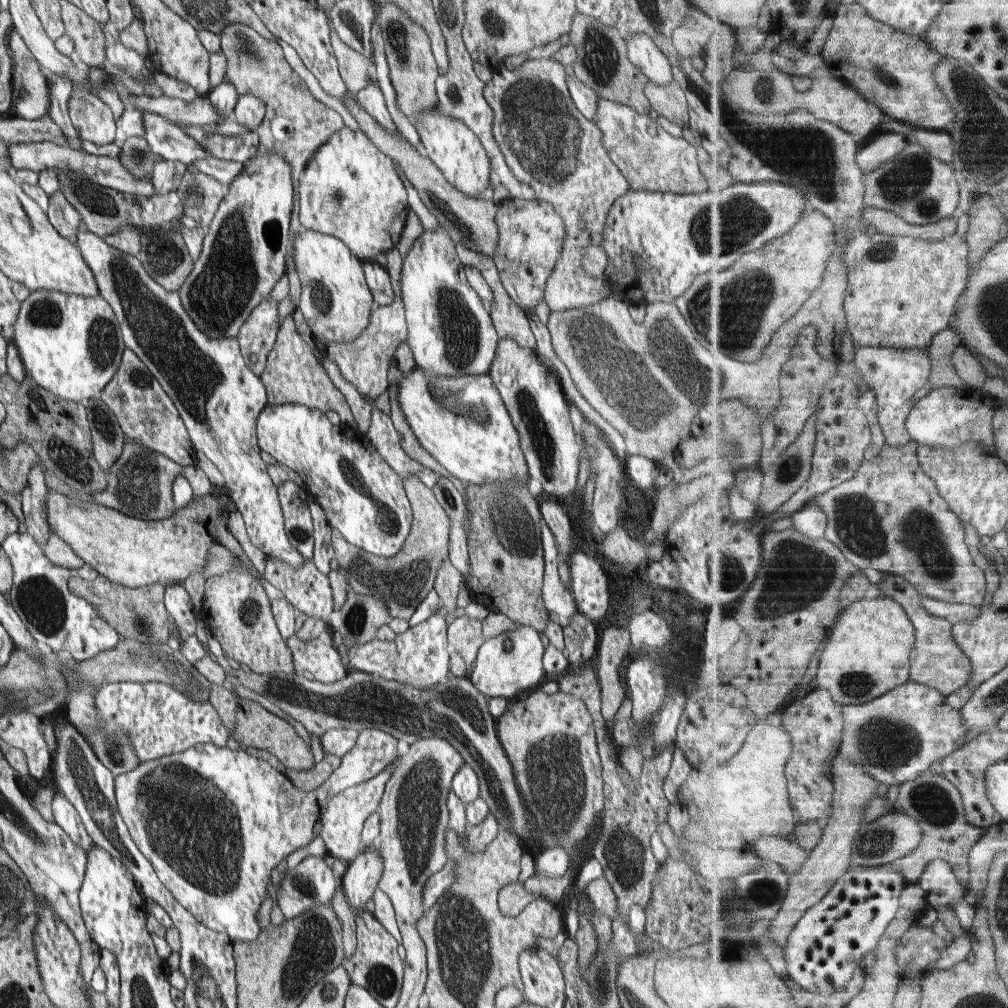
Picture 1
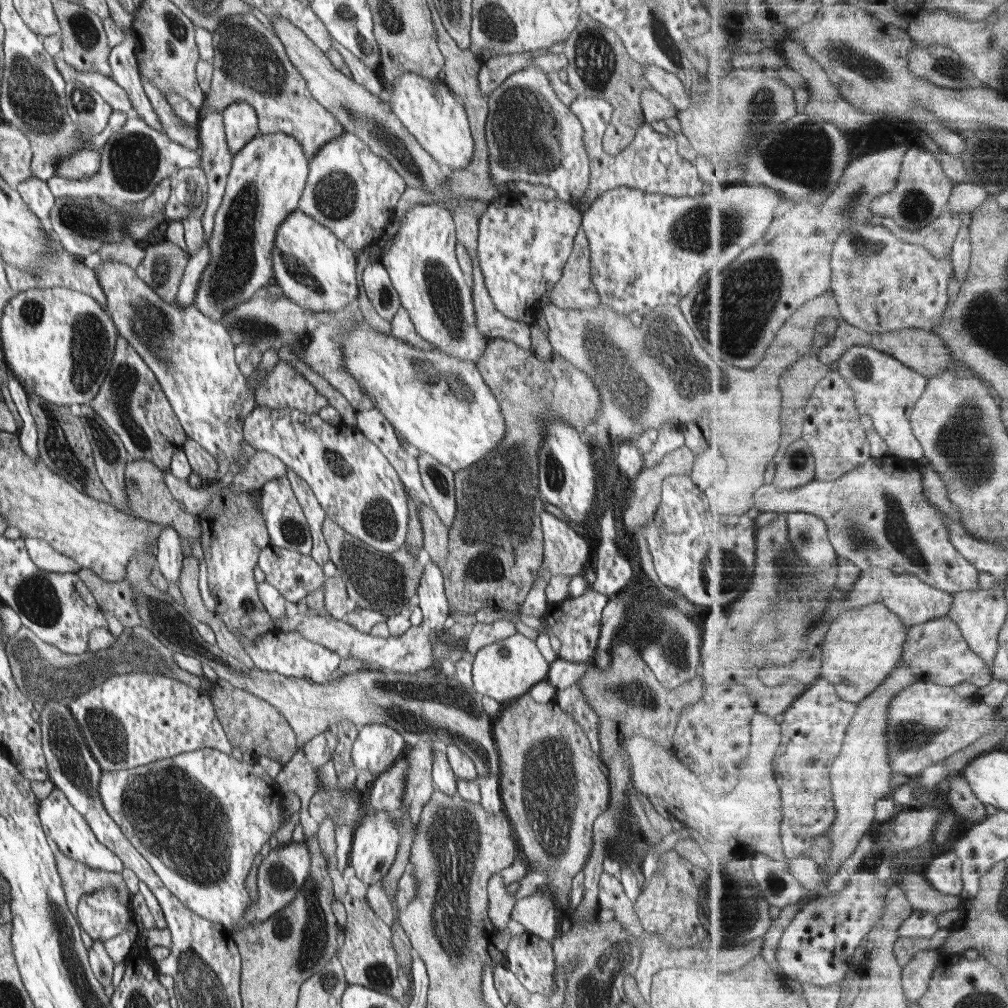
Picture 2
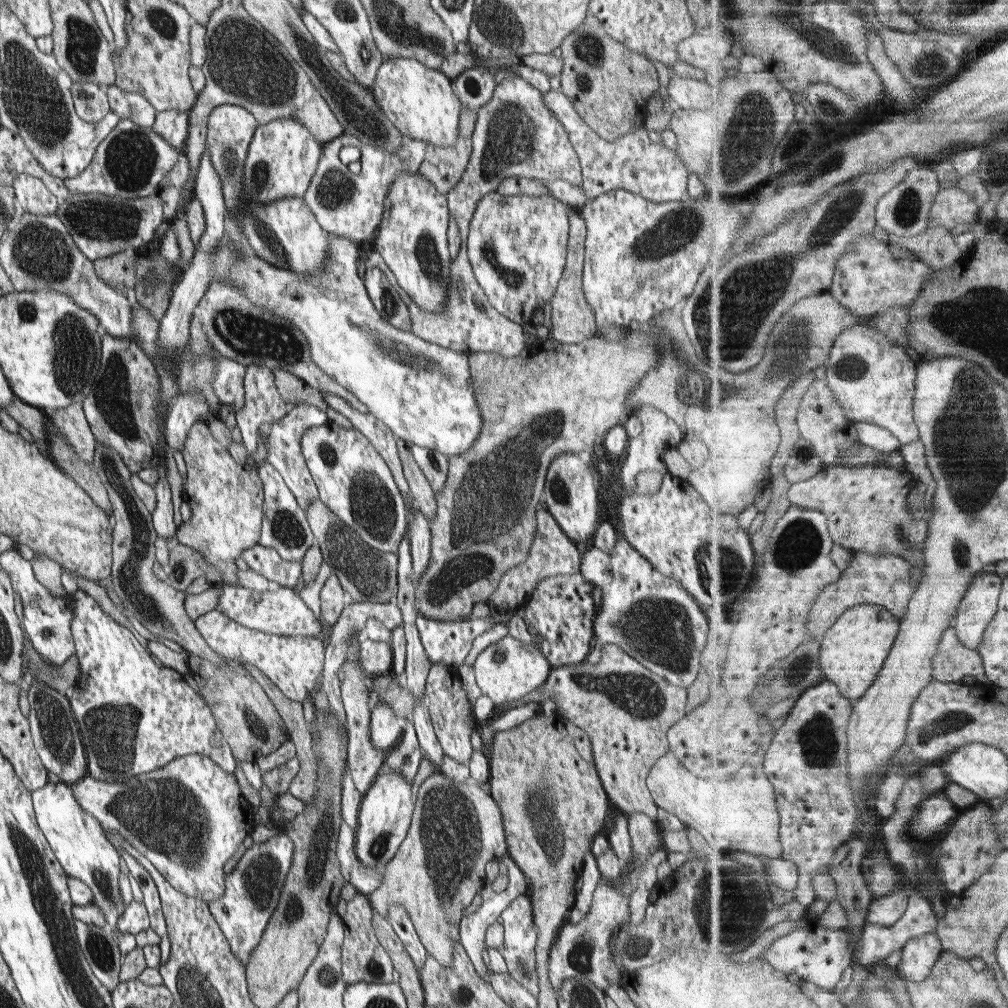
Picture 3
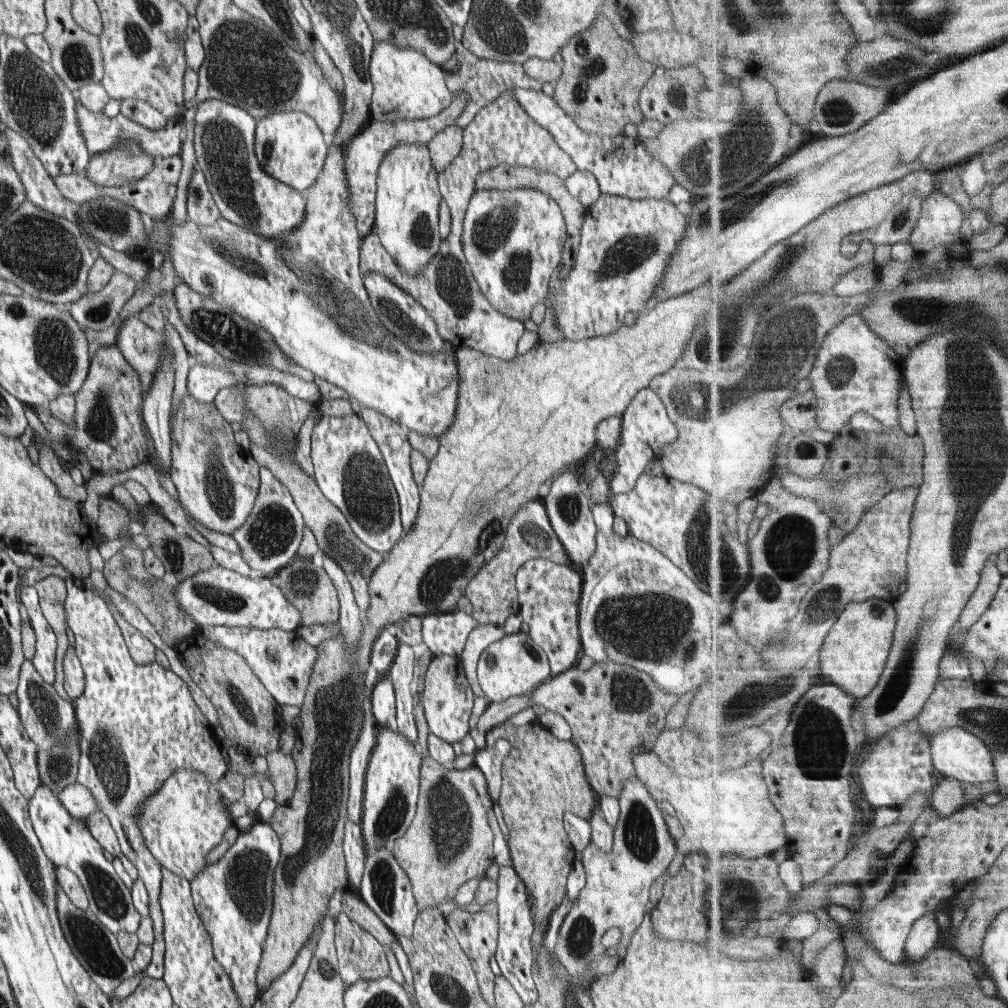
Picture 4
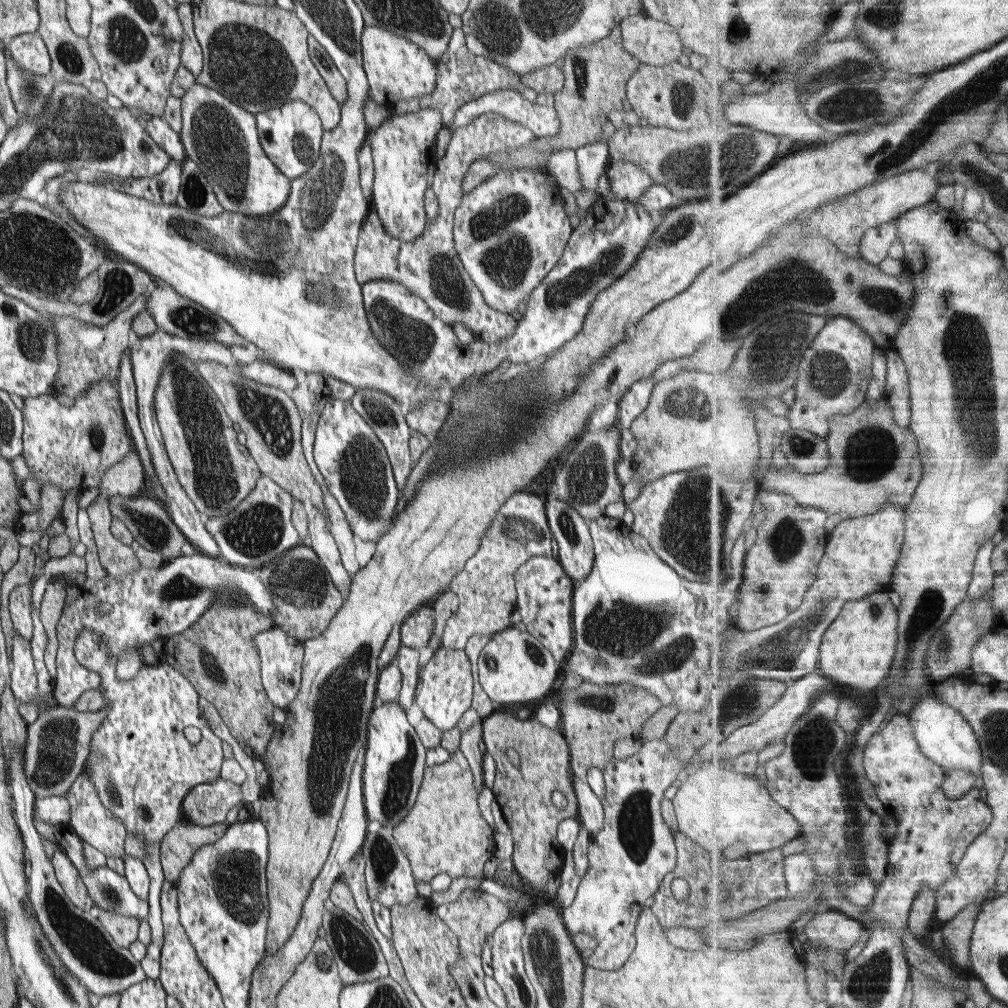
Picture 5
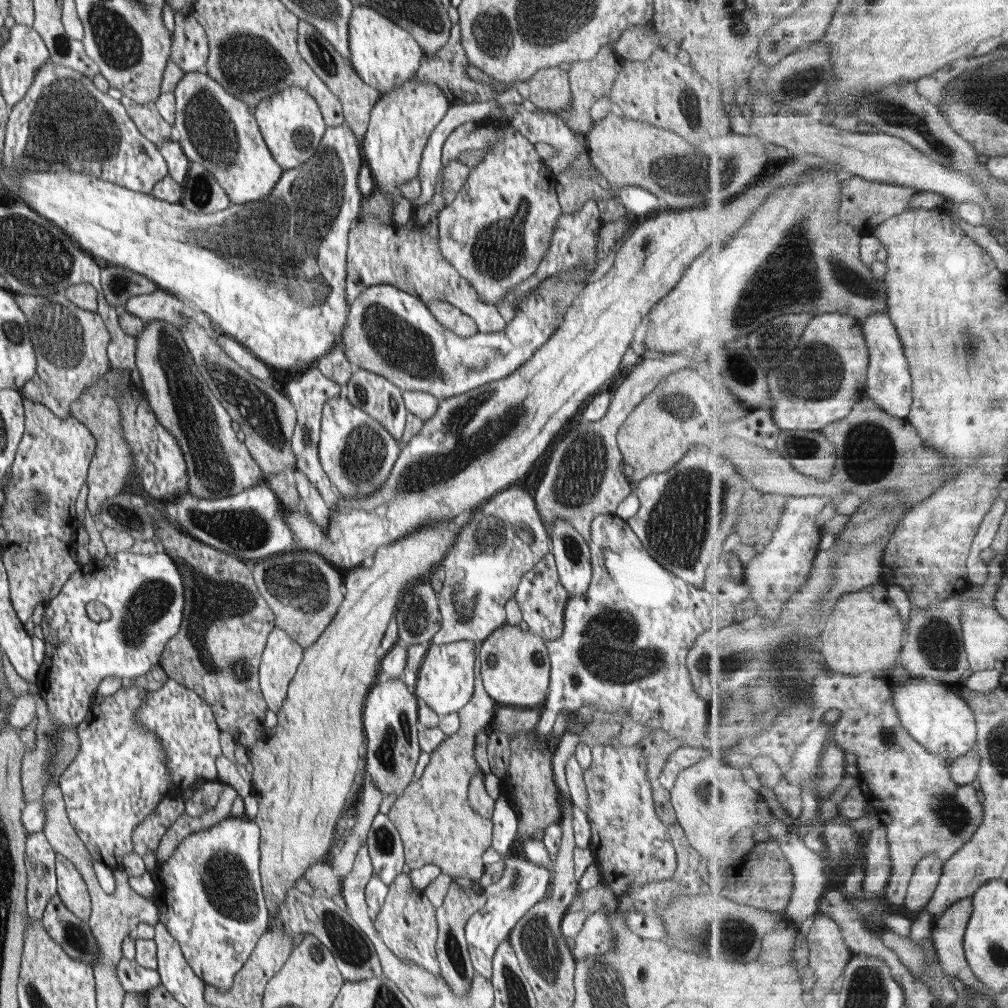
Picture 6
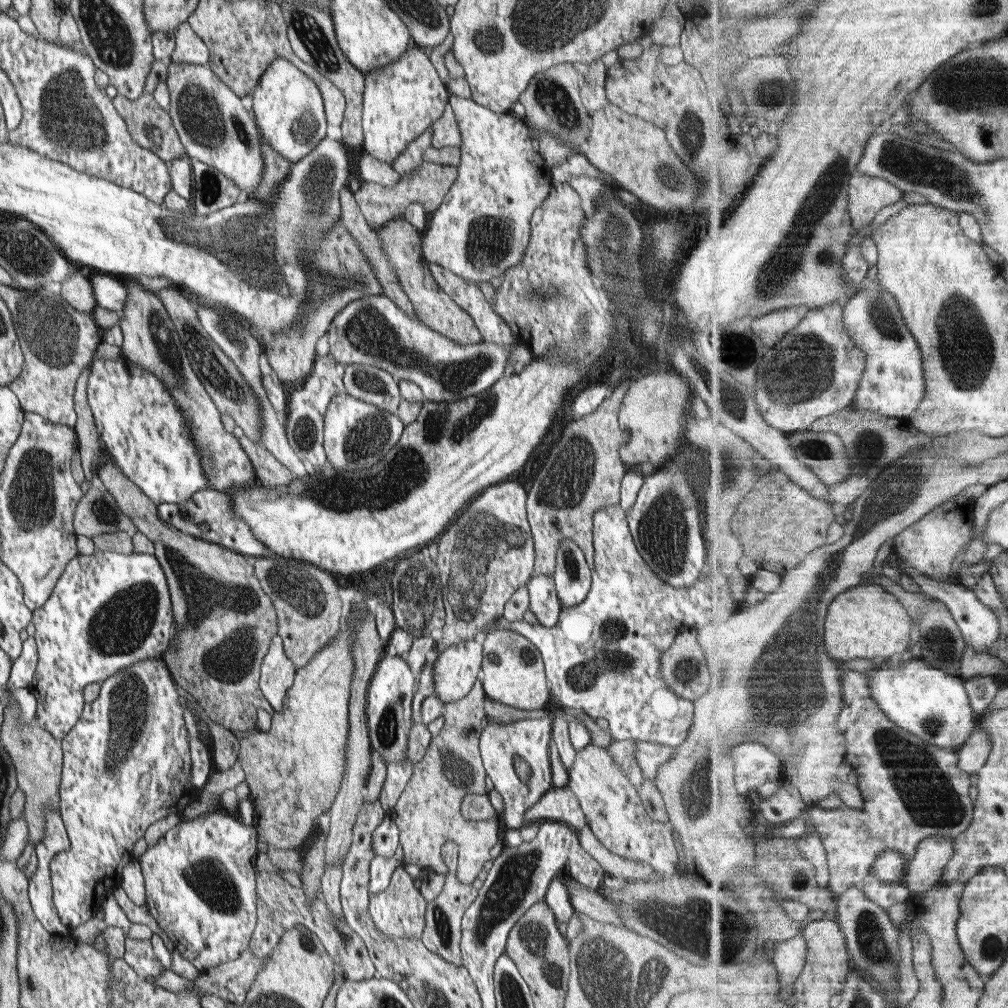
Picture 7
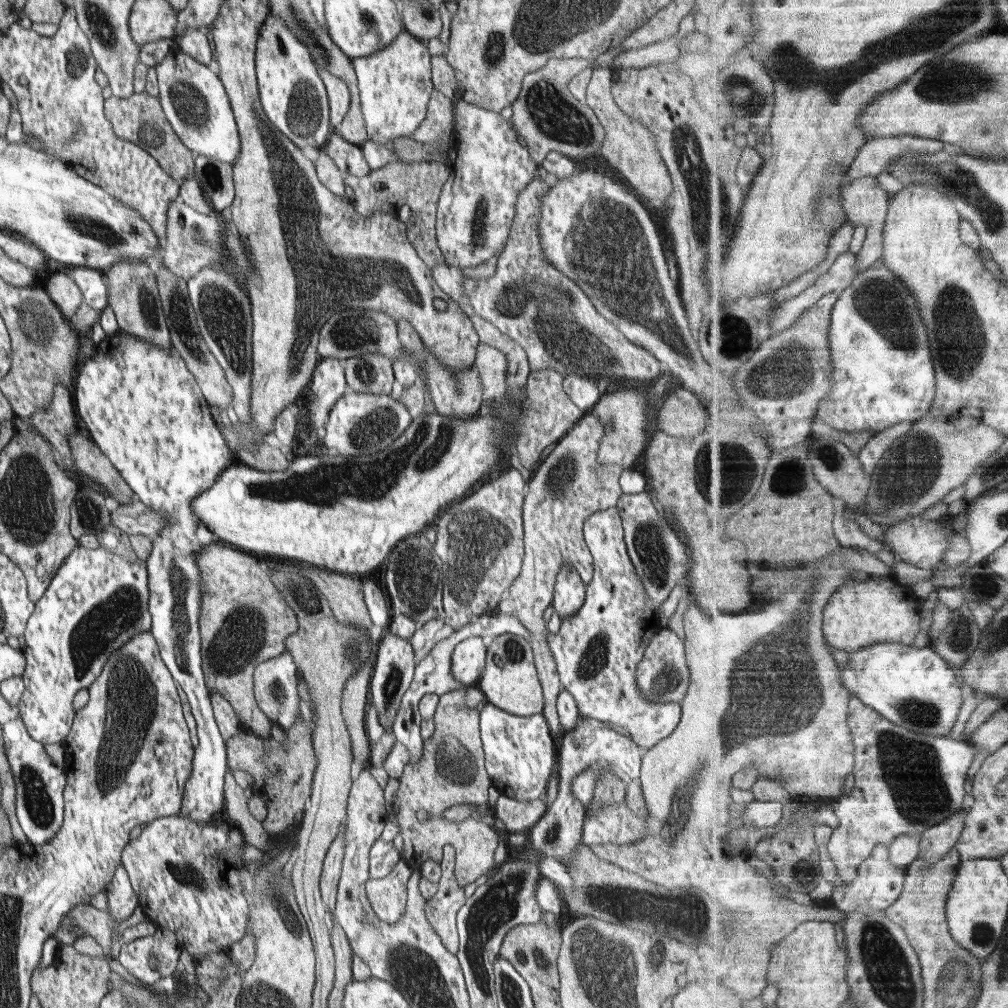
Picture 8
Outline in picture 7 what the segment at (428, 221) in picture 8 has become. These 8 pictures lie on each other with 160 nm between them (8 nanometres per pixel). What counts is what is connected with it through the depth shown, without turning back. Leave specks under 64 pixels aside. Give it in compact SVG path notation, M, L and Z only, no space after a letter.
M424 161L412 172L402 173L401 180L394 186L361 181L361 187L353 194L356 209L375 231L379 230L385 222L403 217L407 206L413 202L421 202L430 216L440 206L457 176L457 166Z

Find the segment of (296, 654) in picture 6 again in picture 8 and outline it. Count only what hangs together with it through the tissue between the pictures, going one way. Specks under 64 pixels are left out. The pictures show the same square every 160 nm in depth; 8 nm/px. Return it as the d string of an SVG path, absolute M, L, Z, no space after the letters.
M284 651L278 656L272 657L255 666L254 692L260 710L264 712L274 725L286 730L295 723L297 708L299 707L299 696L297 684L299 680L296 663L289 651Z

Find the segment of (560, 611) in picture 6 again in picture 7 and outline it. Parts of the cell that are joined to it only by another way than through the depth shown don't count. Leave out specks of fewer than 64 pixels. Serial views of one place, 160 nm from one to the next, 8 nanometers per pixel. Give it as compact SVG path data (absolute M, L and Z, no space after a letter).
M538 575L527 582L530 612L543 627L553 627L559 621L563 607L556 596L555 578L552 575Z

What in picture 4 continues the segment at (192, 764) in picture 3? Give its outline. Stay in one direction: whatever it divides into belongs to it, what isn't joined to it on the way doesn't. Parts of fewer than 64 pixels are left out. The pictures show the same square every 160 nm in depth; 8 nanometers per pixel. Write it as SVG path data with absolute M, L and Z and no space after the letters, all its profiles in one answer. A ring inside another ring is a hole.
M185 768L164 780L137 812L137 826L152 856L161 867L189 882L207 866L208 853L223 841L225 833L235 828L233 824L217 784L204 773ZM77 780L65 786L62 792L57 793L57 797L73 817L84 819L101 810L97 800L93 799L95 796L92 791Z

